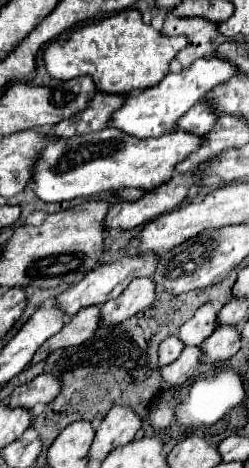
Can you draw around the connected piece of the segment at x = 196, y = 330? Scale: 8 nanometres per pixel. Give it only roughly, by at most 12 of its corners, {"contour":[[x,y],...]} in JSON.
{"contour":[[212,303],[198,307],[180,327],[178,339],[200,345],[216,329]]}

